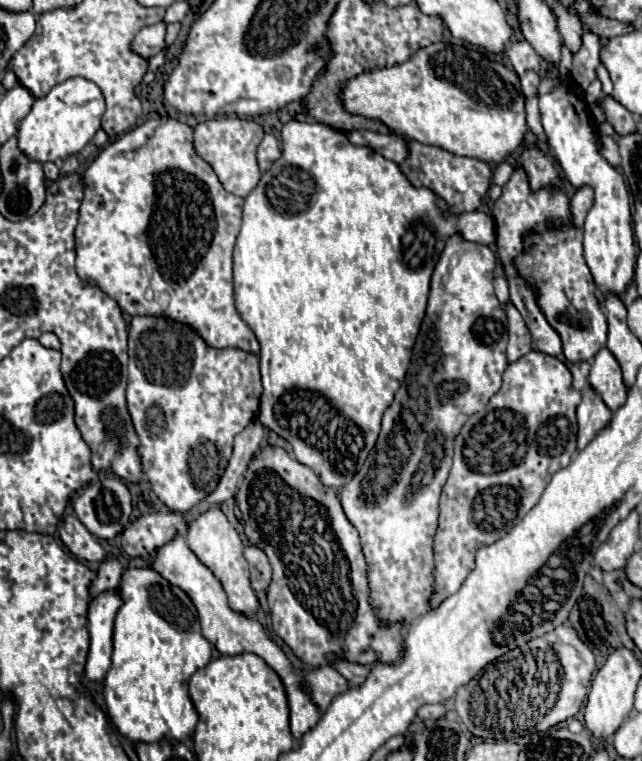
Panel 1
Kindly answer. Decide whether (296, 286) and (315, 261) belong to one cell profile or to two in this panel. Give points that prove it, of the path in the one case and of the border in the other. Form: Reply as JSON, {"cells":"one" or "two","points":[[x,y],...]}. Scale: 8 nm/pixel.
{"cells":"one","points":[[311,274]]}

